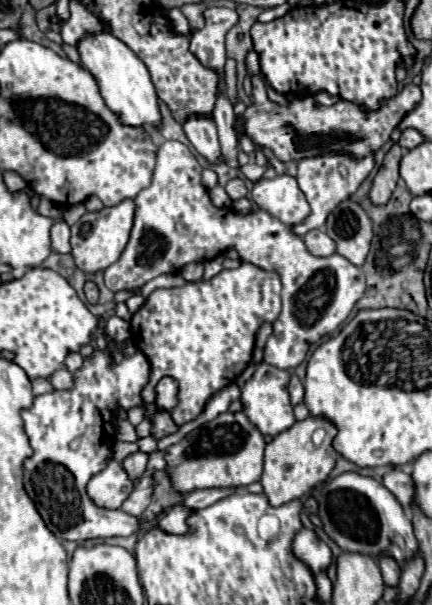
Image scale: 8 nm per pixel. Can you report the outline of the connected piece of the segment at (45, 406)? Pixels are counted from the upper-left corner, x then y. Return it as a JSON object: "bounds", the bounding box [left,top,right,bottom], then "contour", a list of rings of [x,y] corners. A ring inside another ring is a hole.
{"bounds":[21,344,149,540],"contour":[[[111,344],[103,350],[95,348],[89,358],[83,360],[83,366],[73,372],[73,386],[69,390],[53,390],[41,396],[35,396],[31,408],[21,410],[23,428],[33,448],[33,454],[23,462],[23,486],[25,492],[33,498],[37,512],[41,514],[45,526],[59,540],[91,540],[91,538],[111,538],[111,536],[129,536],[137,530],[139,520],[125,514],[123,510],[105,510],[99,508],[87,496],[87,482],[99,474],[107,462],[111,460],[111,448],[115,444],[117,430],[117,410],[131,410],[143,404],[141,392],[149,382],[149,362],[141,350],[133,356],[125,356],[121,364],[117,364],[111,356]]]}

